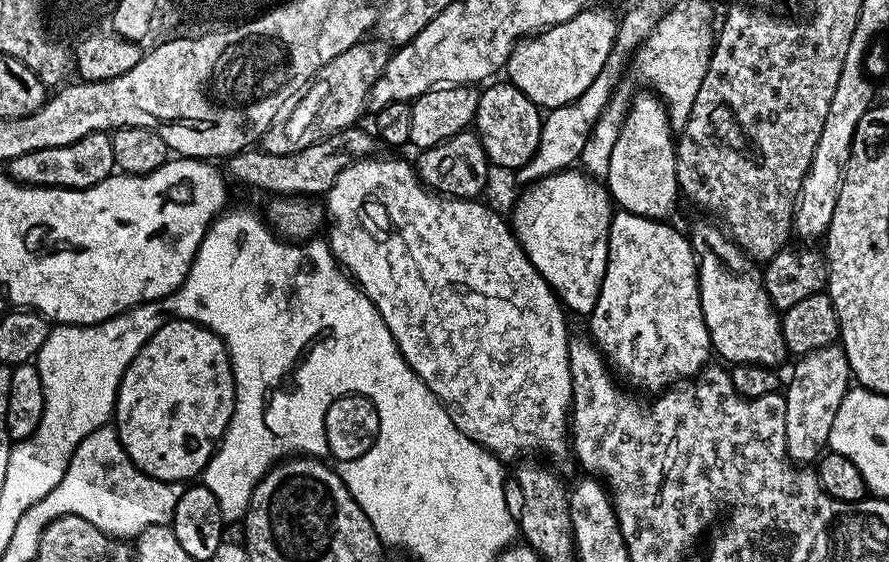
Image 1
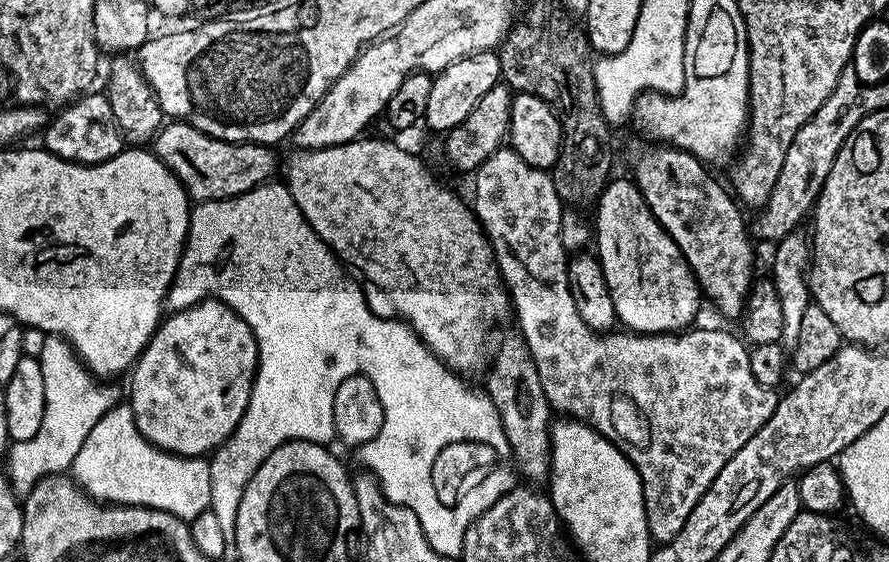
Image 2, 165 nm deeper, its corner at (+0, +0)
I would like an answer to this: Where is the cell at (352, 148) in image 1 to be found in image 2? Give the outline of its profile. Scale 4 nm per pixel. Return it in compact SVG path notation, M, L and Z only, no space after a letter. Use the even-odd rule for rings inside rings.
M168 122L150 145L156 157L180 180L193 201L228 200L260 184L269 183L276 172L276 156L263 144L231 144L183 122Z

